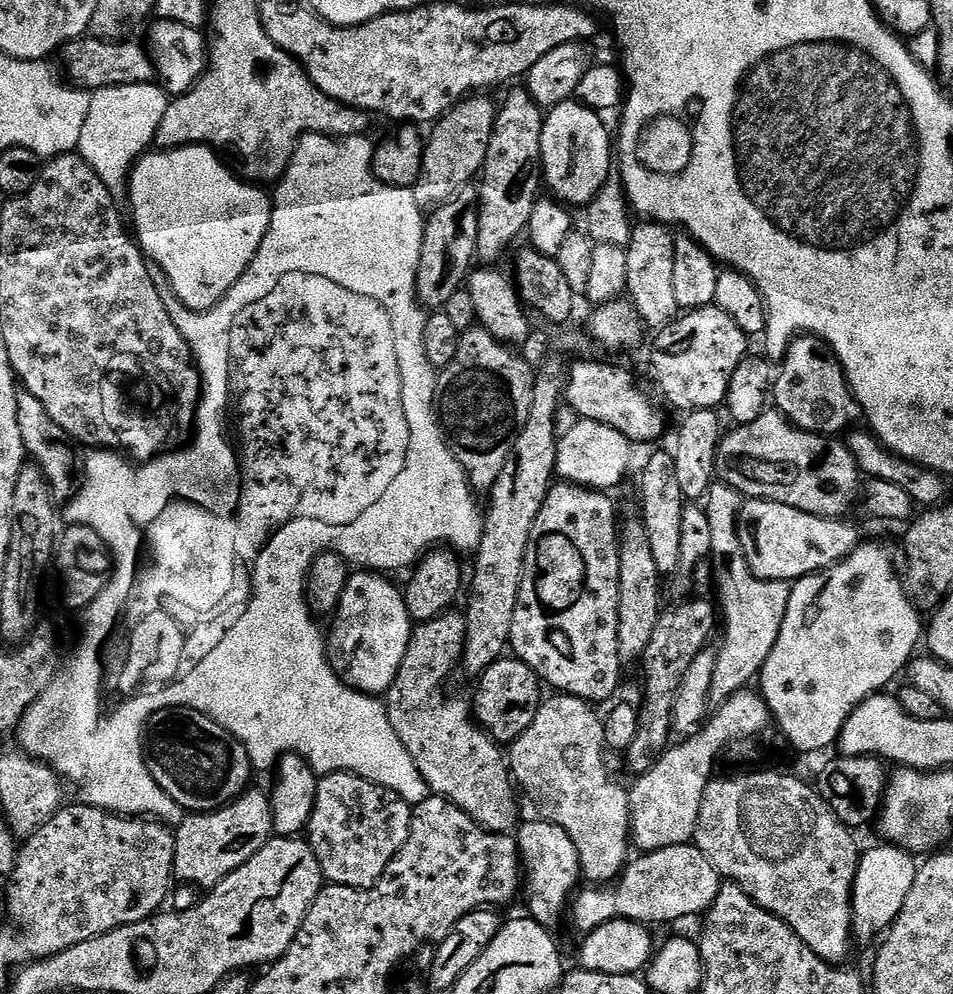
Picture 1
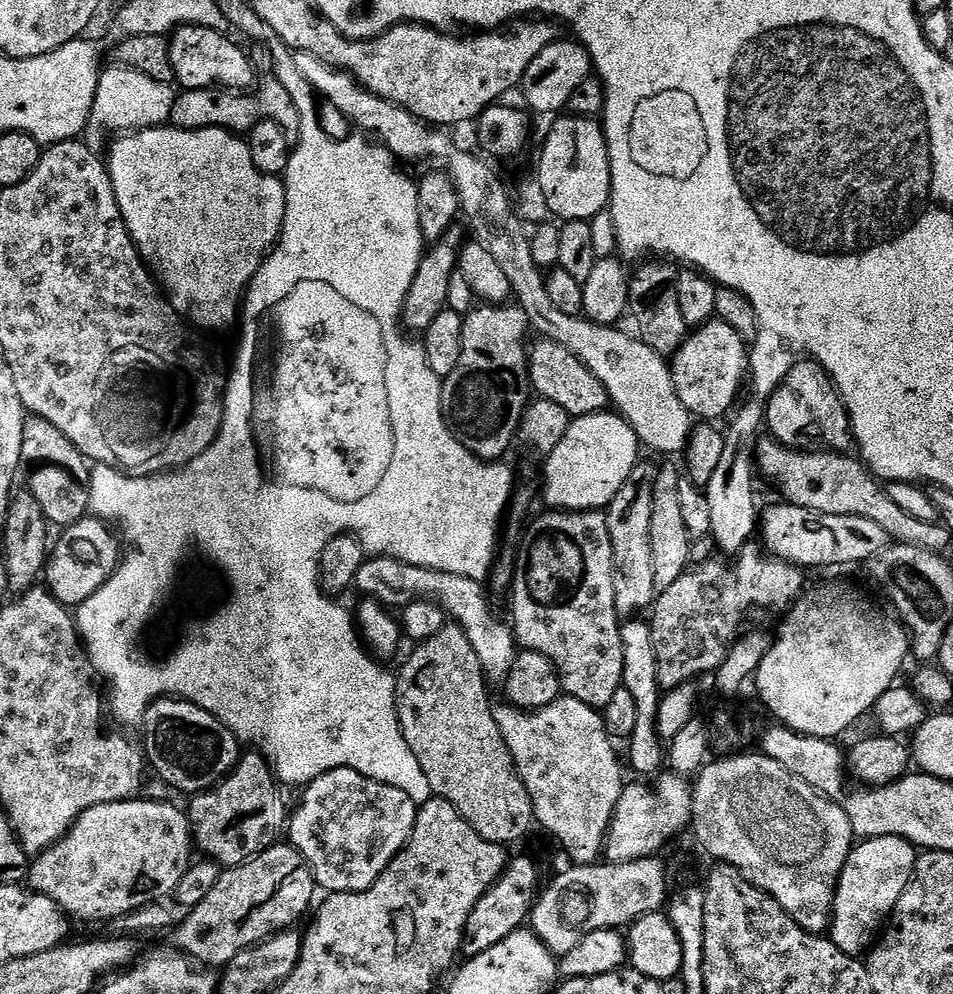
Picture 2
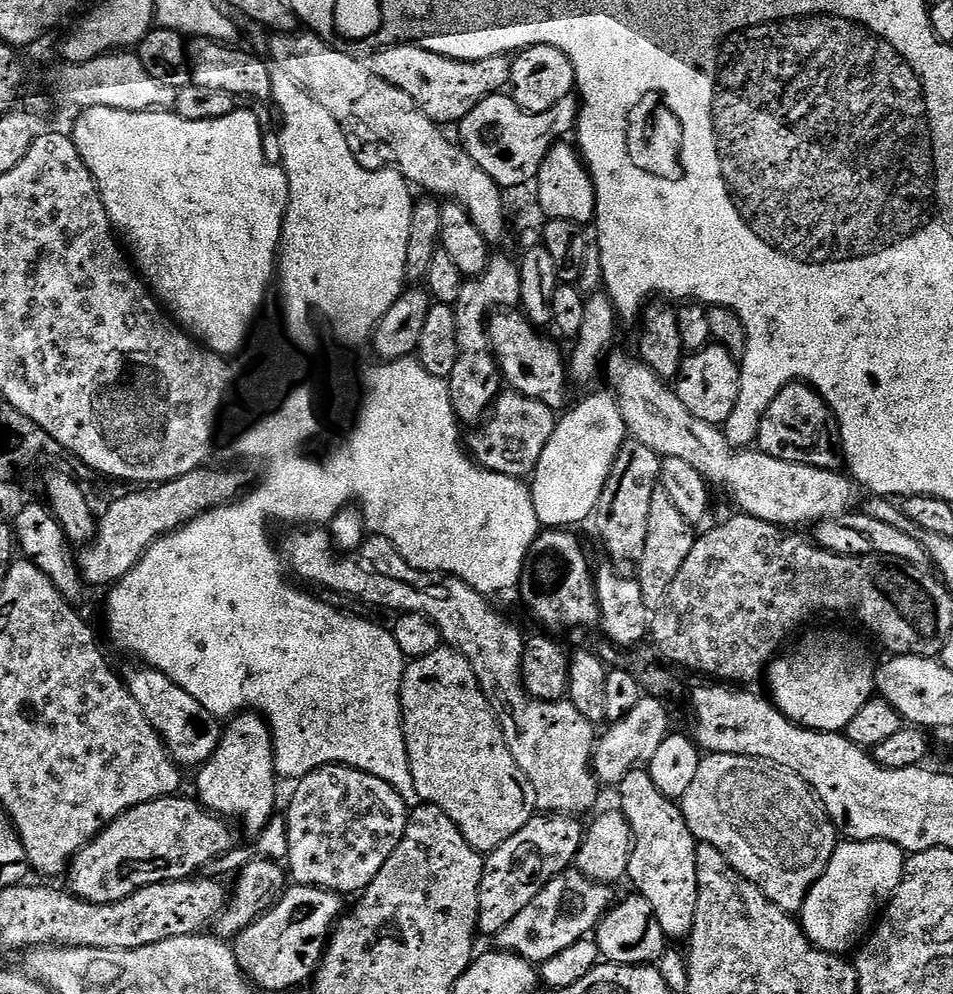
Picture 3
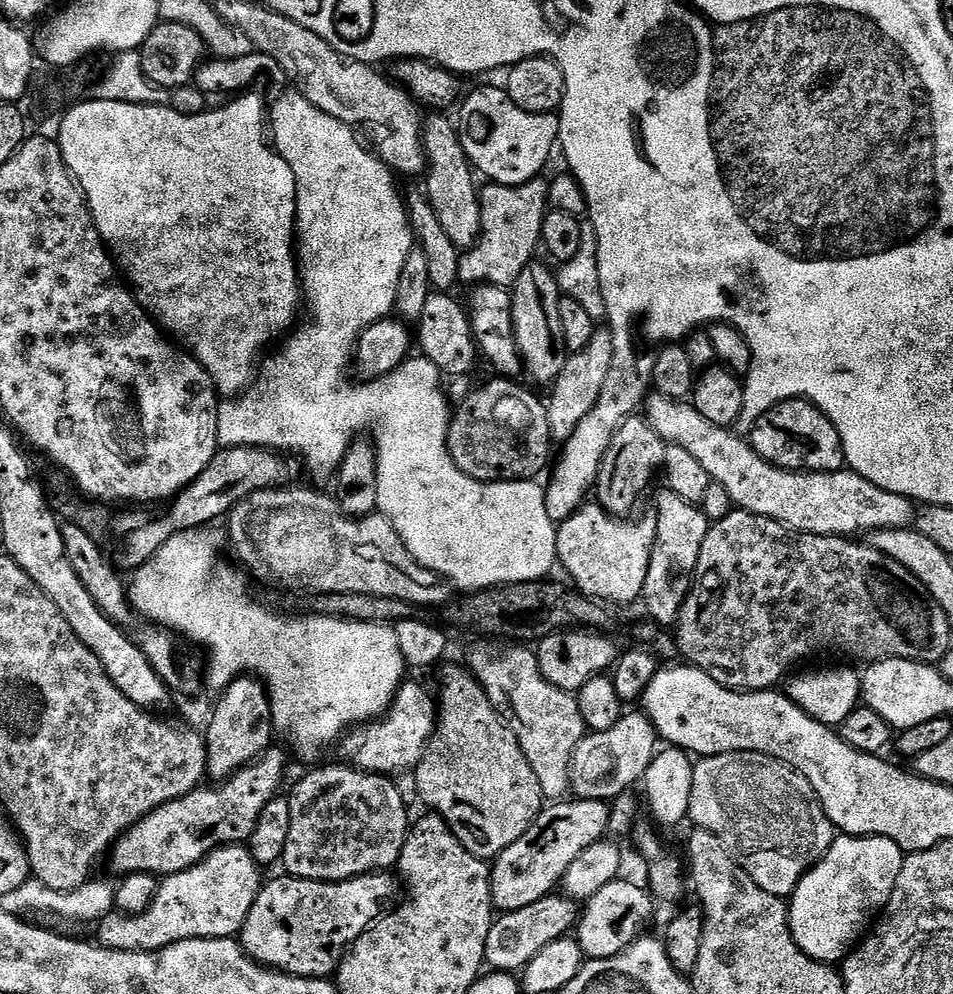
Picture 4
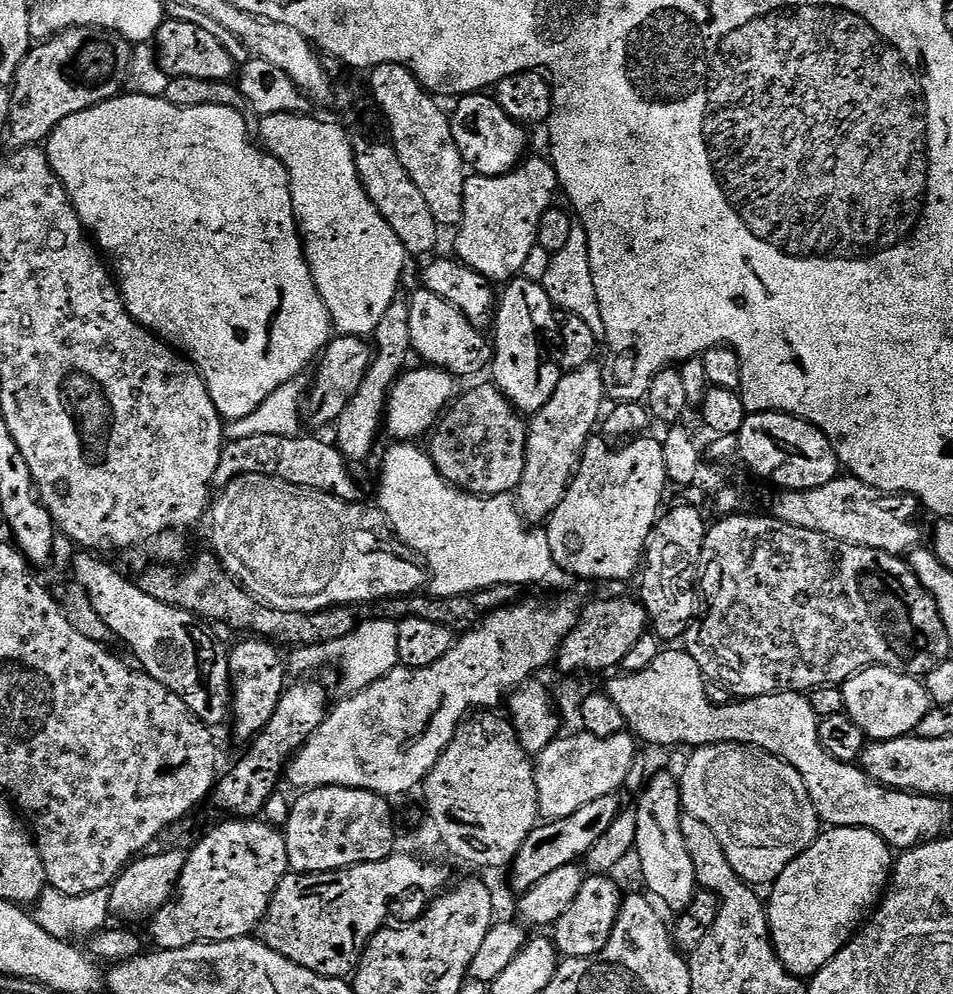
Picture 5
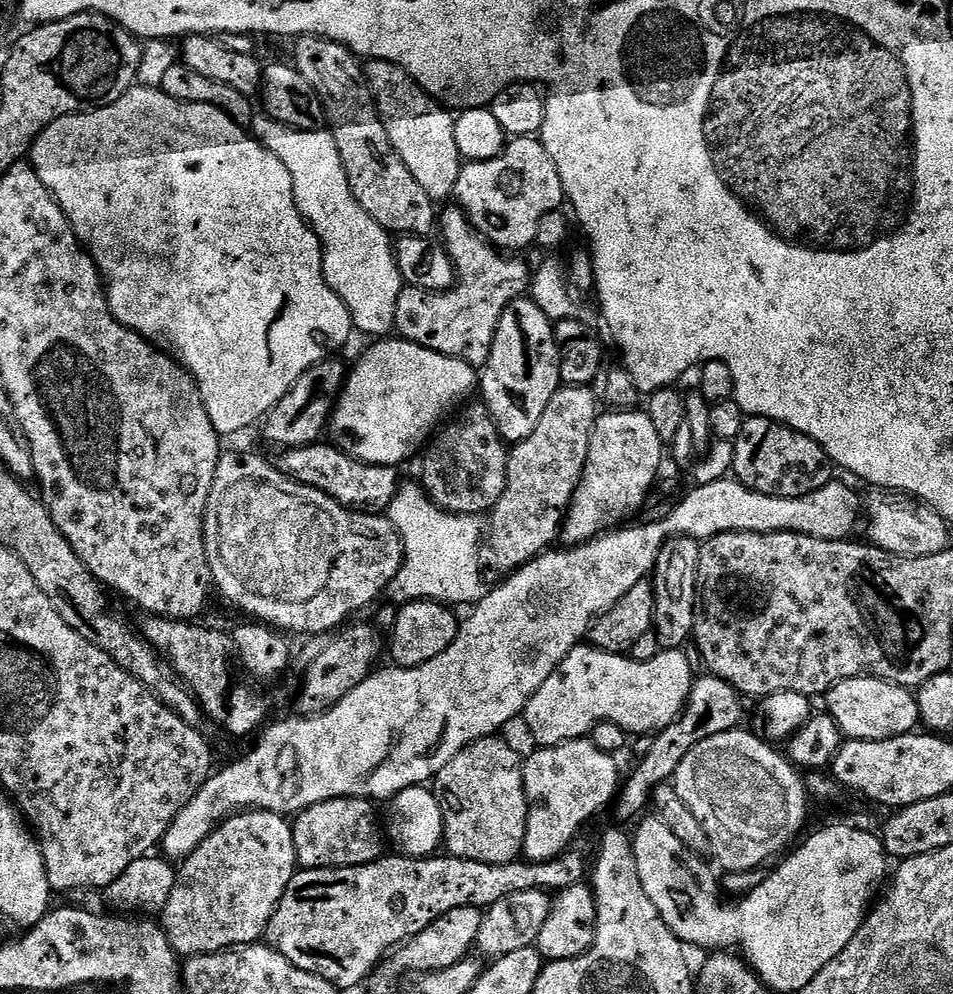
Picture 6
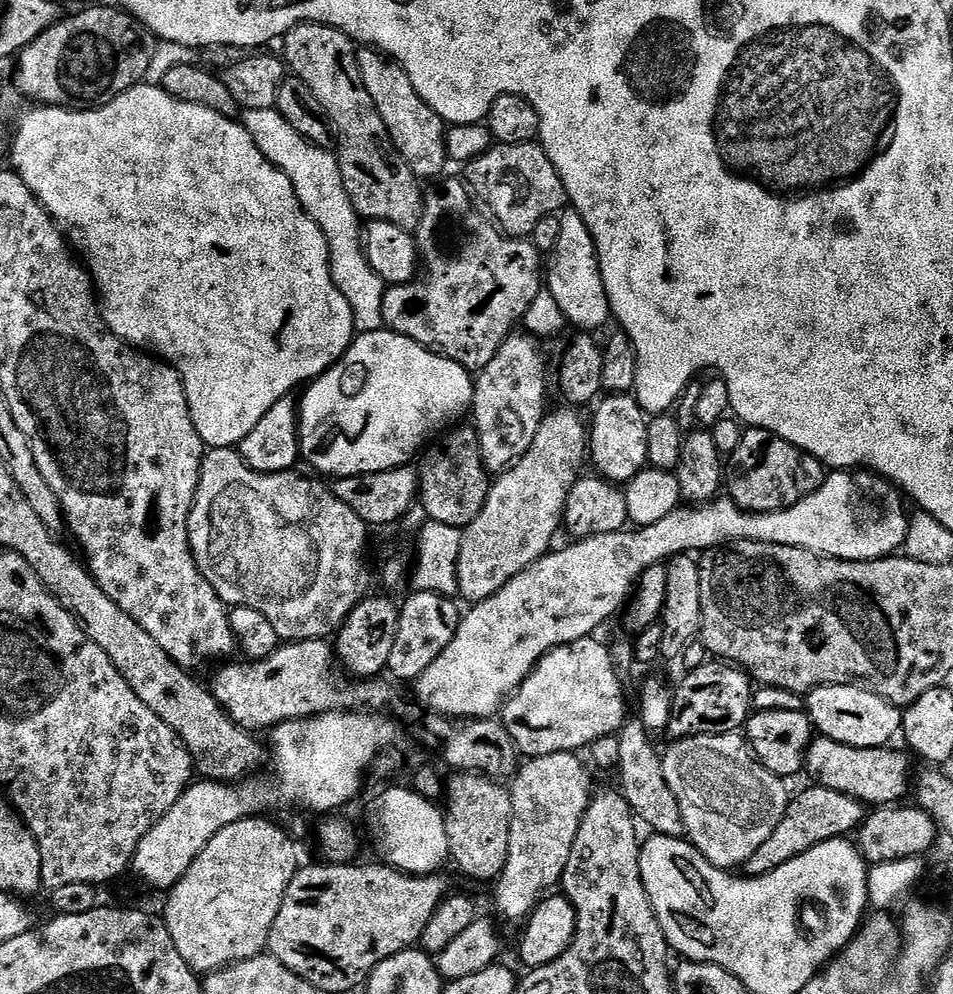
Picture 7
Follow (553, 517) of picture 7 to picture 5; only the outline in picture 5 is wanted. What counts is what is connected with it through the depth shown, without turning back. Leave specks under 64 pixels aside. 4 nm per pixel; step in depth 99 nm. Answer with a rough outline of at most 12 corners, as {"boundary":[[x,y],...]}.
{"boundary":[[603,367],[560,377],[527,425],[520,515],[562,502],[606,408]]}

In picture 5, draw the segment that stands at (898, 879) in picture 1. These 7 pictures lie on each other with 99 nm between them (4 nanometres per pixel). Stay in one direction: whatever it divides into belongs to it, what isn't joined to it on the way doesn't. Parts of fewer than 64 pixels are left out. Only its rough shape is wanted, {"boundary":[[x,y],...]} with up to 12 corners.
{"boundary":[[833,828],[767,897],[776,956],[811,978],[879,905],[894,852]]}

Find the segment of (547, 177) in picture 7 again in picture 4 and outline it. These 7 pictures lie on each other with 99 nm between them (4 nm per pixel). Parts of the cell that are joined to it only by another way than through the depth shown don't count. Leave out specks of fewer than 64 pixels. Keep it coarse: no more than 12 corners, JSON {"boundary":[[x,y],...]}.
{"boundary":[[549,181],[485,183],[468,286],[511,289],[541,247]]}

